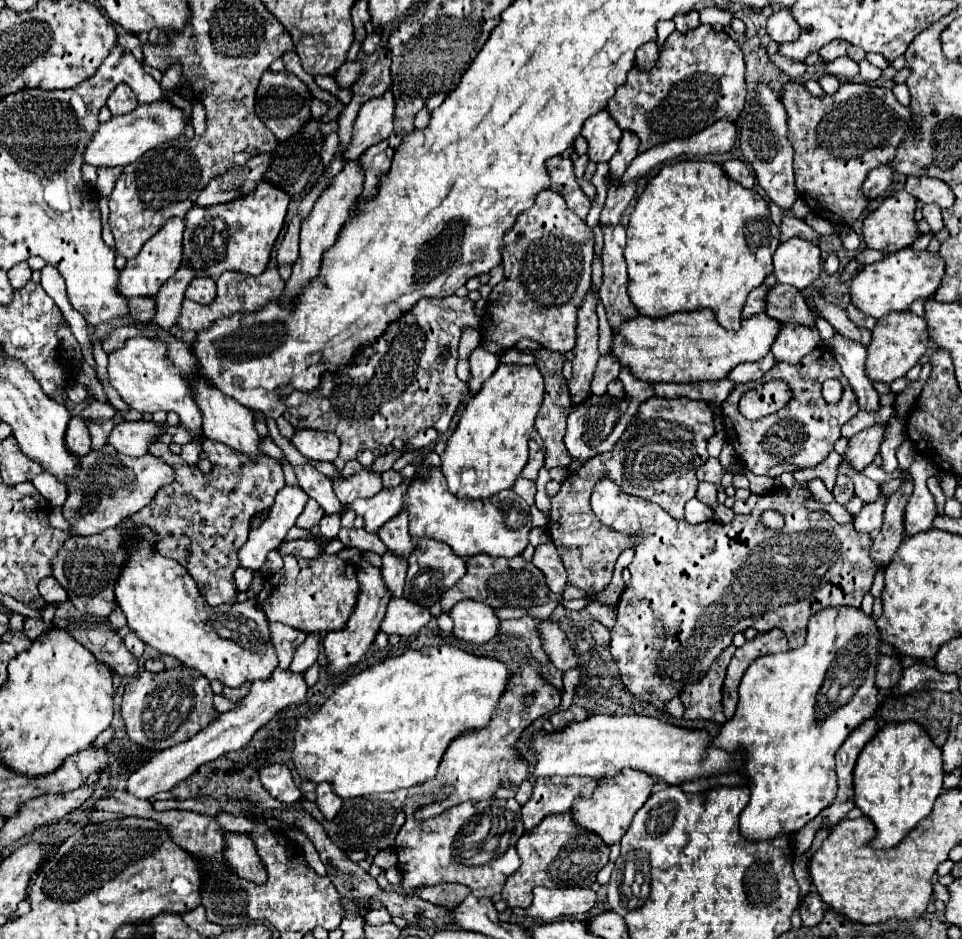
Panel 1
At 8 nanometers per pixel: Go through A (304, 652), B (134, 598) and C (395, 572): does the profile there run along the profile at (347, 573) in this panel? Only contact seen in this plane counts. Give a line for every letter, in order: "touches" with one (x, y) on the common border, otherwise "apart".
A: touches (315, 633)
B: touches (262, 610)
C: apart

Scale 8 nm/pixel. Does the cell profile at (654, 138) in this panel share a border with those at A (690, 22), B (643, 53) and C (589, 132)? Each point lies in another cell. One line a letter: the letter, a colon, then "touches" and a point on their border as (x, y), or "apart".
A: touches (688, 30)
B: touches (654, 66)
C: touches (614, 119)

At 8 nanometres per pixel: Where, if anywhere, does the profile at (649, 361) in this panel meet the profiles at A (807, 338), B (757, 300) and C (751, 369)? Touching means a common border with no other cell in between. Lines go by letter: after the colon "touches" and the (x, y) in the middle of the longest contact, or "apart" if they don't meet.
A: touches (775, 337)
B: touches (753, 314)
C: touches (745, 362)

